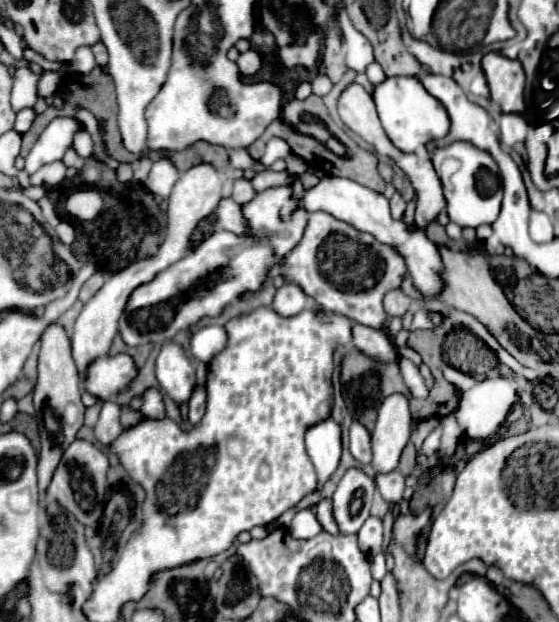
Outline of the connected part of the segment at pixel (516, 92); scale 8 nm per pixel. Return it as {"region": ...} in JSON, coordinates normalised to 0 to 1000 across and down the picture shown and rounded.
{"region":[[[871,85],[860,98],[878,159],[889,162],[900,182],[936,182],[939,178],[939,117],[928,98],[907,95],[893,85]]]}

